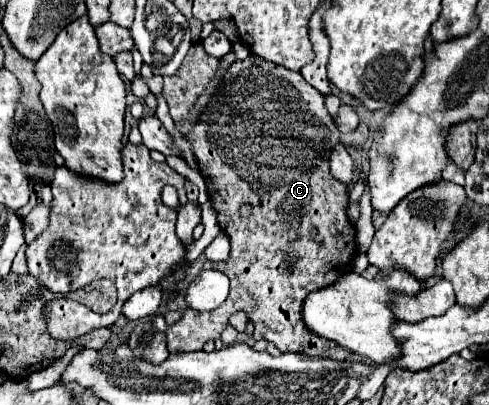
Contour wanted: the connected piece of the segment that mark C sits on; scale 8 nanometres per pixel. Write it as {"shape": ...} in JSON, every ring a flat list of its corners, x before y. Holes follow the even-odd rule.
{"shape":[[248,56,246,60,236,60,224,74,224,78,220,80,218,84,218,90,216,94,210,98,208,106,204,108,202,116,198,118,198,122,194,124,194,128,186,134,188,142,192,144,192,152,198,160,198,168,200,168,200,174,206,182,206,188,208,188,208,196,212,200,212,206,216,210,216,216,218,216,218,224,220,228,224,230,224,234,230,238,230,258,224,260,224,262,204,262,202,270,220,270,224,272,228,278,230,278,230,296,216,308,216,310,210,310,210,312,194,312,194,310,186,310,186,314,172,326,168,326,166,330,166,336,168,336,168,350,170,352,192,352,192,350,202,350,202,346,208,342,208,340,216,340,220,338,222,330,226,328,228,324,228,318,238,312,238,310,244,310,248,314,248,318,252,320,254,324,254,334,252,338,254,340,268,340,272,342,280,352,300,352,300,354,310,354,310,356,326,356,326,358,332,358,332,360,348,360,348,356,352,354,350,350,346,350,344,346,338,346,336,342,330,342,328,338,318,338,318,334,310,334,310,330,306,330,306,324,302,324,302,302,306,300,306,296,318,288,326,288,326,286,332,286,336,284,344,274,352,272,352,266,354,266,354,260,358,254,358,246,356,246,356,228,354,224,348,220,348,214,346,214,346,208,348,208,348,186,338,182,332,174,330,174,330,168,328,168,328,158,330,158,330,150,338,144,338,138,340,138,340,132,338,128,334,126,334,120,332,116,328,114,328,110,324,108,324,98,322,94,312,88,300,72,292,72,284,66,278,66,278,64,270,64,270,62,262,62,262,58,258,56],[242,204,250,204,252,206,252,214,248,218,242,218,240,216,240,206],[316,228,316,236,312,238,310,236,310,230]]}

